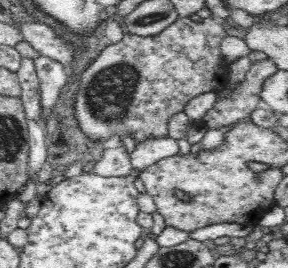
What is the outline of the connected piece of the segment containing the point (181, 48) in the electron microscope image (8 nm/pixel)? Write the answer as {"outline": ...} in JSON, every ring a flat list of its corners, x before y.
{"outline":[[190,17,178,18,164,31,150,37,126,34,119,43,109,45,81,73,79,91,75,99,75,115,79,127,91,139,101,142,111,135,132,133,137,141,151,135,167,135,167,121,171,115,183,111,183,107,194,97,203,93,219,92,228,83,228,65,221,56,221,41,227,36,221,21,214,17,201,23]]}

